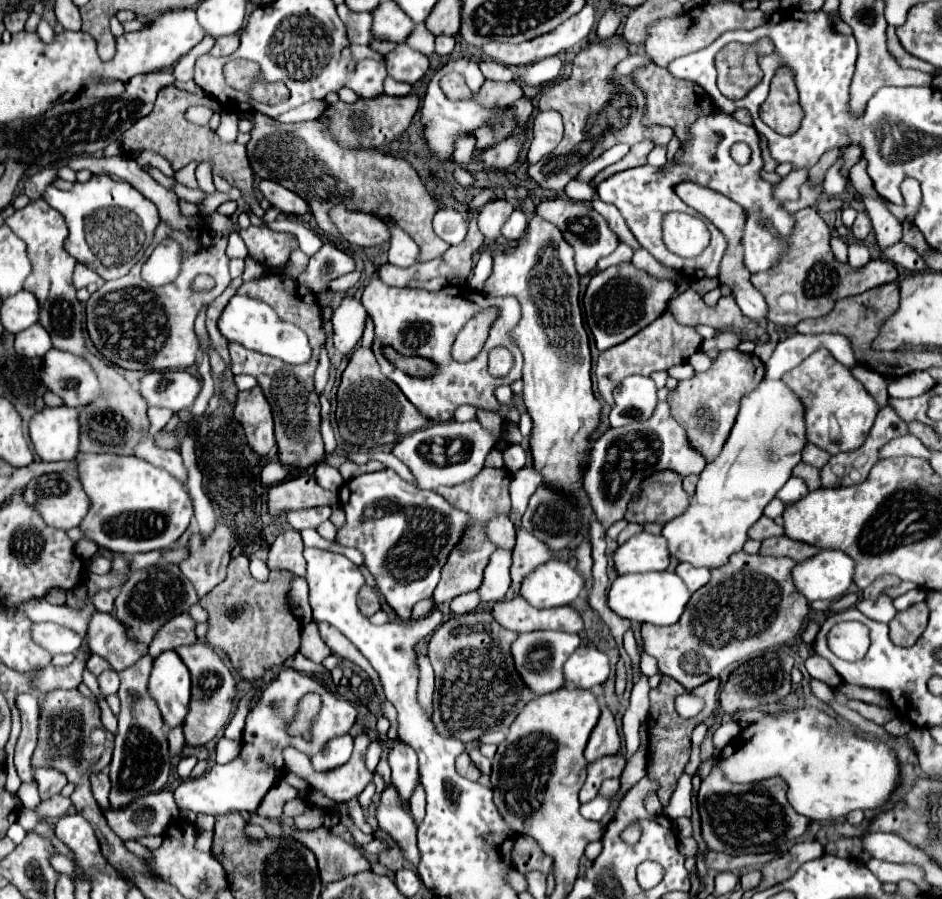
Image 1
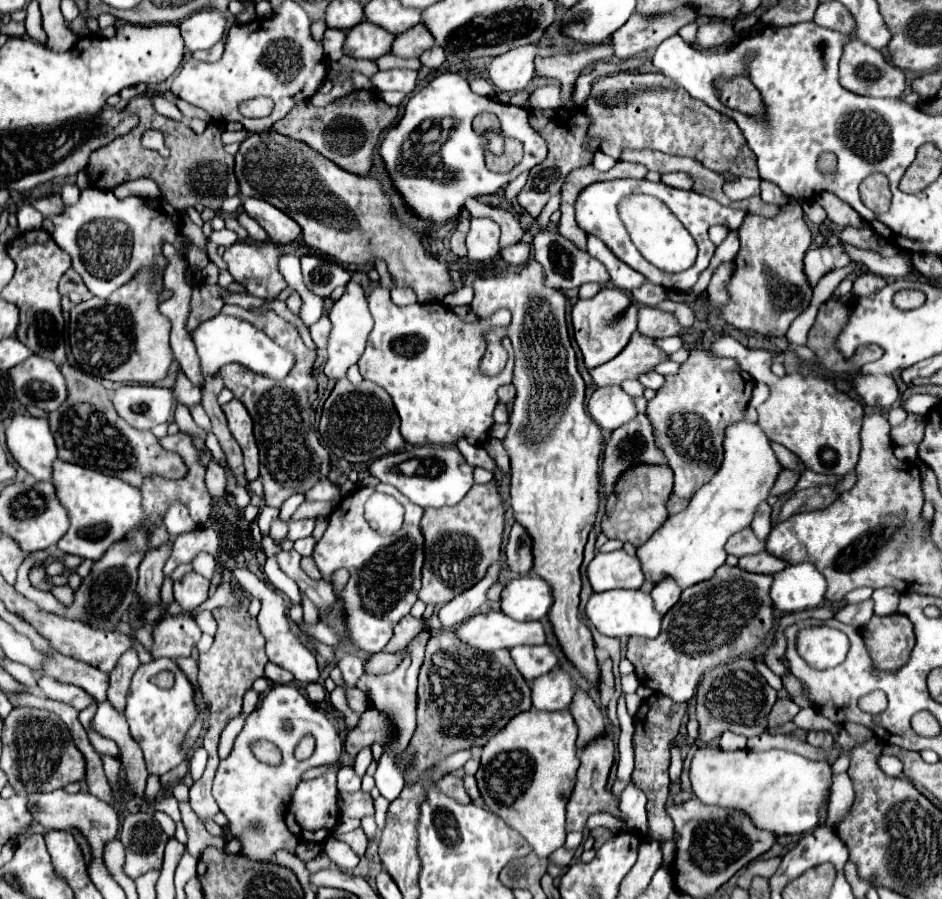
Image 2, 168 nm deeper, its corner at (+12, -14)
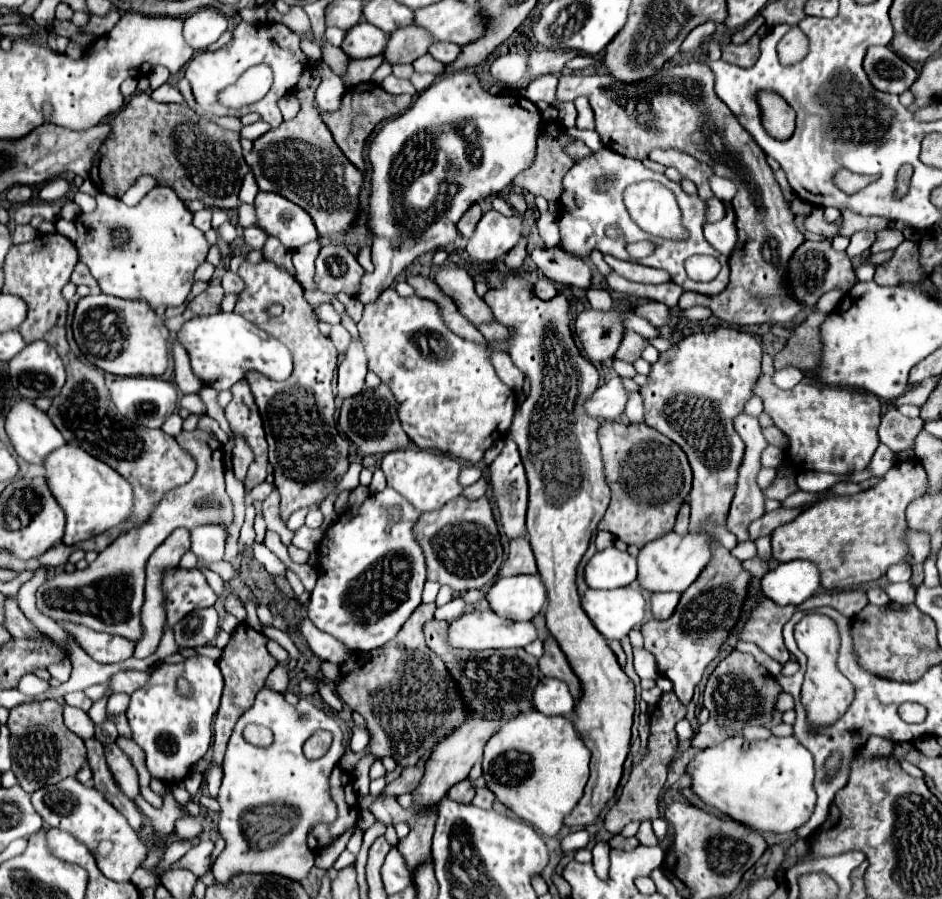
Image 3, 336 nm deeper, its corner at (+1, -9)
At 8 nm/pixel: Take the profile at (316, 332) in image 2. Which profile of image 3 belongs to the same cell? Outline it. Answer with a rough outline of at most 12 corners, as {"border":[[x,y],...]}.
{"border":[[335,325],[331,341],[345,353],[351,335],[343,325]]}

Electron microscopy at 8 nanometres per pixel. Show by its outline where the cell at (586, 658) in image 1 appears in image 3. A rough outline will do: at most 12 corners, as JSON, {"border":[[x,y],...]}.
{"border":[[543,677],[531,705],[543,715],[573,711],[567,683]]}

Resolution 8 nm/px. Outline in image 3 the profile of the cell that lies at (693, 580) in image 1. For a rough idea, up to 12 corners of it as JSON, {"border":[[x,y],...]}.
{"border":[[653,593],[649,609],[653,619],[669,619],[679,593]]}

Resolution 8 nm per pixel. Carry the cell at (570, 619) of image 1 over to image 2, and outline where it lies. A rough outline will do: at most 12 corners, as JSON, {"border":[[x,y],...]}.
{"border":[[476,614],[456,634],[482,652],[546,644],[540,622]]}

